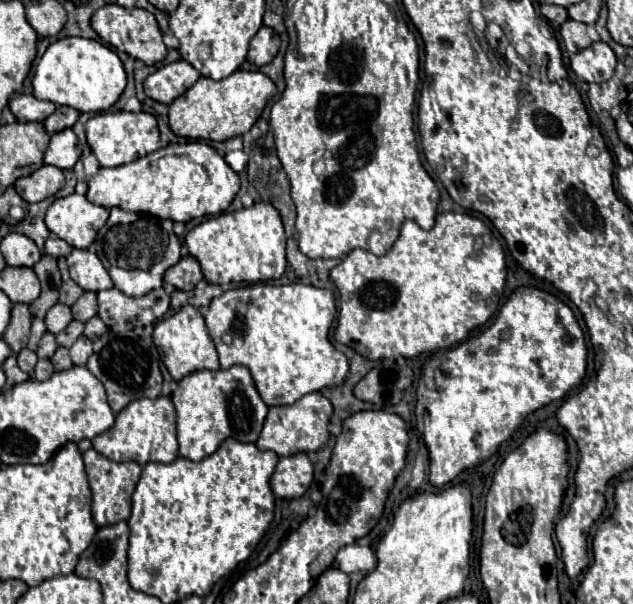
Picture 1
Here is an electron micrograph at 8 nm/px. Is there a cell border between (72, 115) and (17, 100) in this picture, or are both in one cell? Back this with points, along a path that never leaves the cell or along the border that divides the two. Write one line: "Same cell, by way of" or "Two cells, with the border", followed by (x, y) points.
Two cells, with the border (43, 123), (44, 120), (48, 118), (48, 116), (51, 116), (57, 110), (57, 107)

